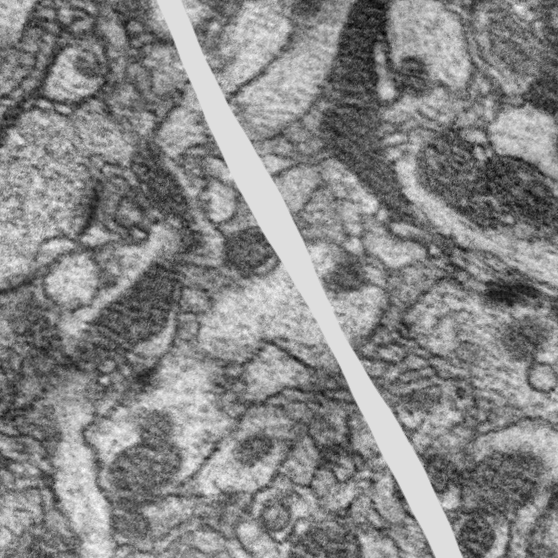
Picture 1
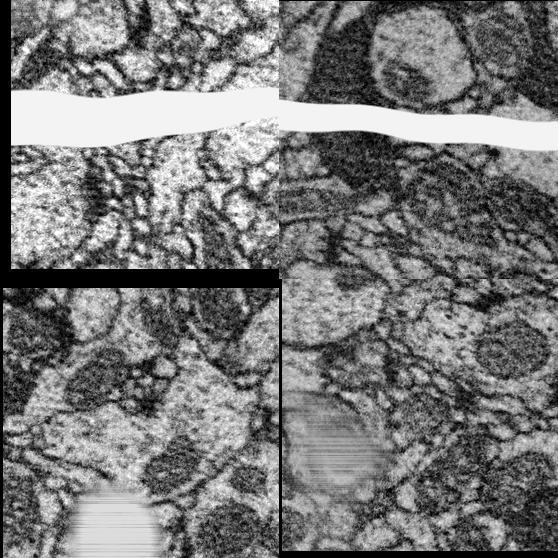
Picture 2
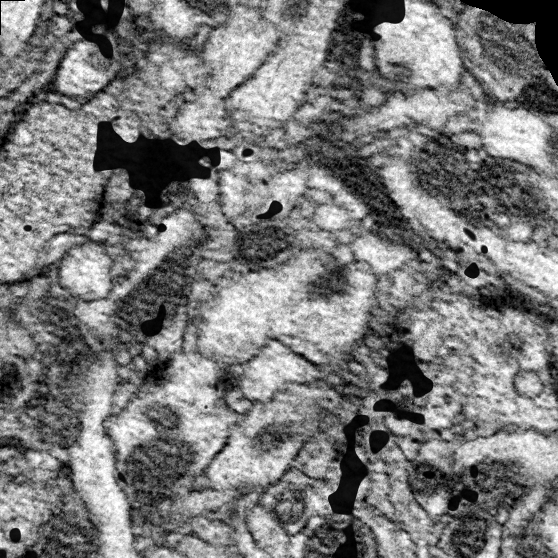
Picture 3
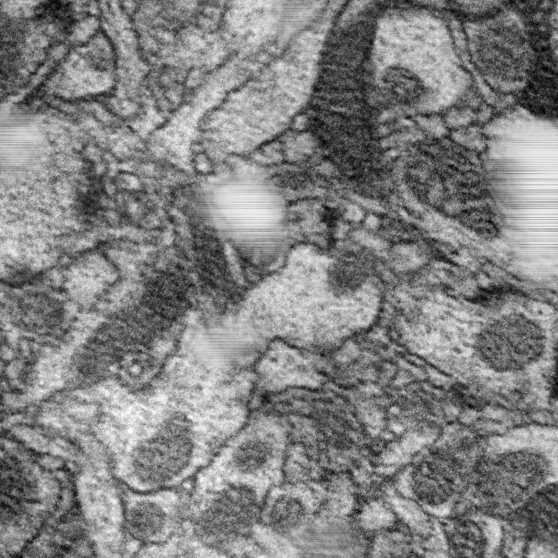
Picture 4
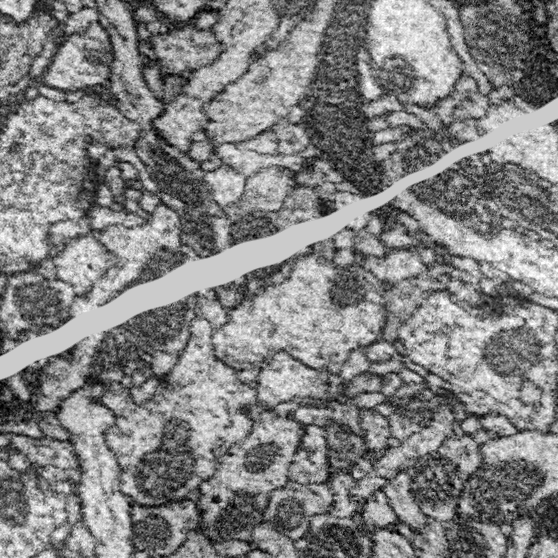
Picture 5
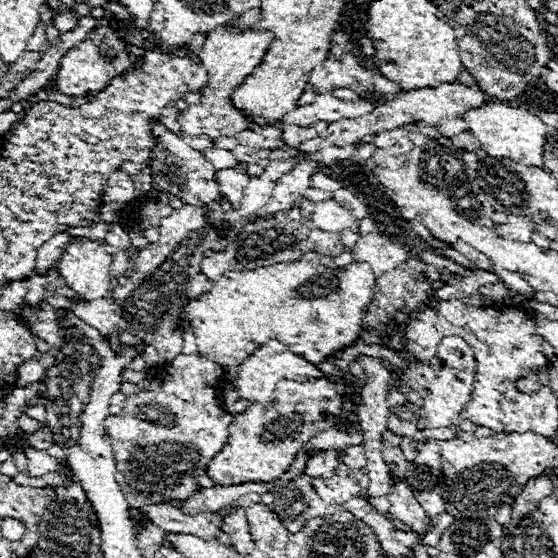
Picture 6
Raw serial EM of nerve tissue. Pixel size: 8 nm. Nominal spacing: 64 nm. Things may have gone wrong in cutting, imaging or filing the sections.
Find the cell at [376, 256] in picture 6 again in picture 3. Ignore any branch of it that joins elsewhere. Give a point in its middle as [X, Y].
[384, 256]

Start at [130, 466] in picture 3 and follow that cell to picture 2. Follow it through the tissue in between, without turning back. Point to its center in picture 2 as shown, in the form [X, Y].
[179, 442]

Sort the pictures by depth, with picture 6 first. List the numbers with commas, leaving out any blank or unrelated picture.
6, 3, 1, 5, 4, 2

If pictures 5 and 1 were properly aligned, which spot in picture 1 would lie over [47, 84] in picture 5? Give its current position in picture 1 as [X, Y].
[41, 97]

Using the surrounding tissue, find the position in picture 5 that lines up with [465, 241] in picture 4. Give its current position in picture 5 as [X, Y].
[466, 244]

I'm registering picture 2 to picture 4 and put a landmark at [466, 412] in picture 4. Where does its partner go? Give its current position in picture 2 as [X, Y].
[468, 418]

